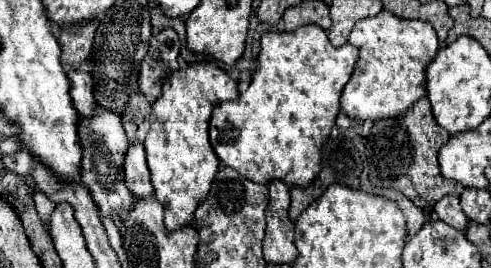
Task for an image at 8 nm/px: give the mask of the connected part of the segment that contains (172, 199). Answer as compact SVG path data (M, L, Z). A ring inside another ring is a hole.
M202 61L188 65L184 69L172 71L162 85L162 95L152 103L152 119L150 119L150 131L146 135L144 147L146 147L146 159L150 169L150 181L154 187L156 199L164 205L164 225L166 229L174 231L184 225L188 225L194 217L194 209L198 203L206 197L210 191L210 183L218 171L218 157L210 147L208 141L208 121L212 115L212 109L218 105L218 101L232 101L238 99L238 83L222 71L218 65Z

